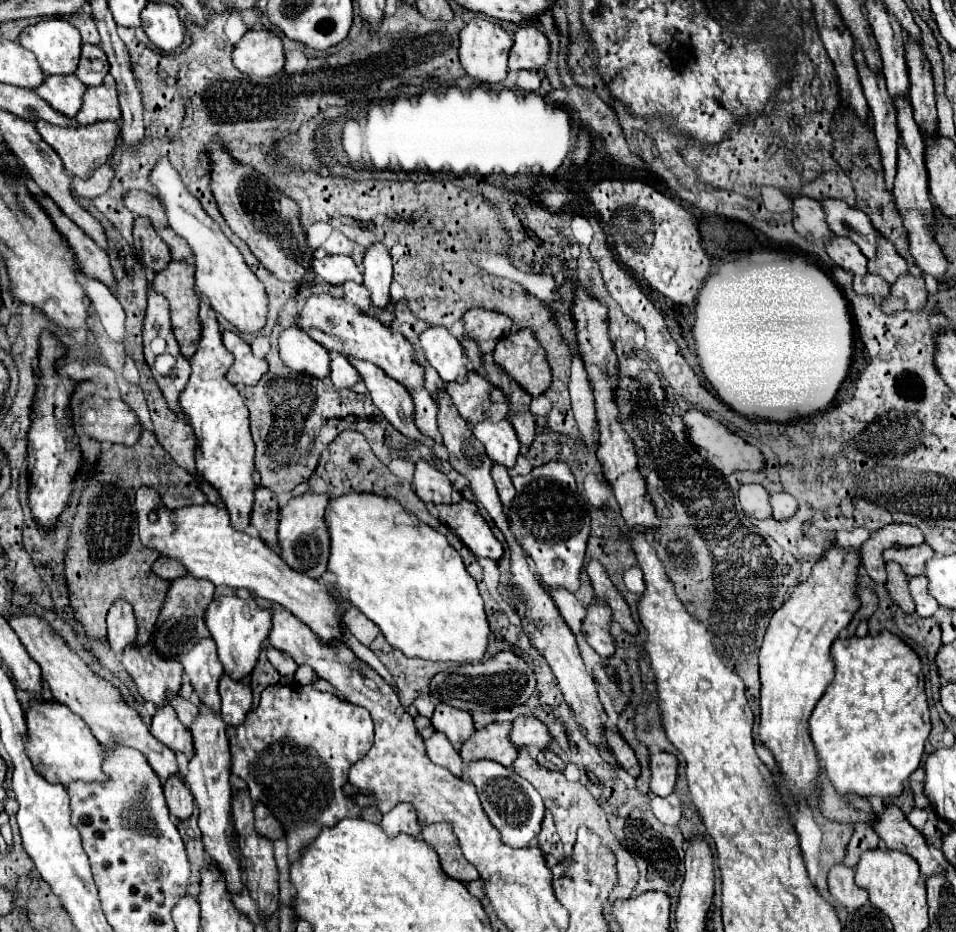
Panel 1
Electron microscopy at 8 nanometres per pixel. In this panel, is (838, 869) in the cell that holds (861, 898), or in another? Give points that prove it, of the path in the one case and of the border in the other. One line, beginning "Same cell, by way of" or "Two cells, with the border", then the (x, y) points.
Same cell, by way of (848, 889)

